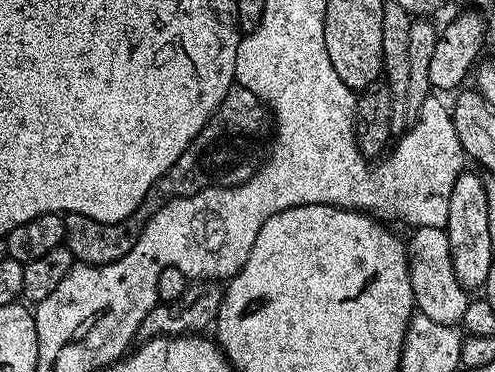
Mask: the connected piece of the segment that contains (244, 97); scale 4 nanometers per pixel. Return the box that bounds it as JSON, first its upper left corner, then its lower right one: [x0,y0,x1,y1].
[64,84,272,266]

